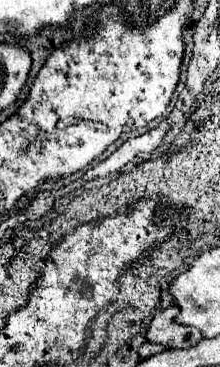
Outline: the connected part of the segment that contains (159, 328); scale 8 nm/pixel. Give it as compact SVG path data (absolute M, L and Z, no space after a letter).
M170 305L162 313L158 313L150 321L150 325L146 329L146 341L164 345L166 349L188 349L188 347L194 347L202 339L200 331L194 329L194 327L186 327L186 325L174 323L176 315L178 315L178 307L176 305Z

